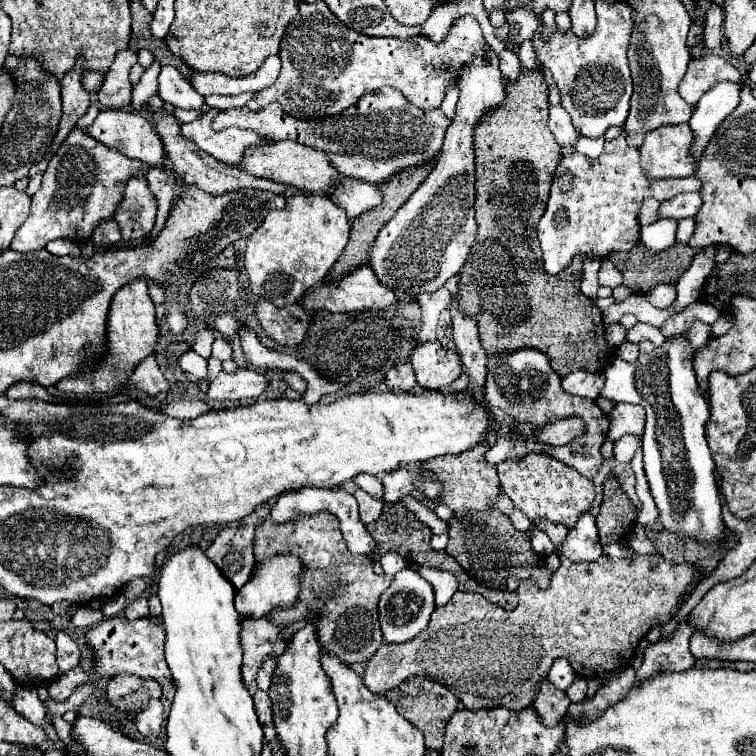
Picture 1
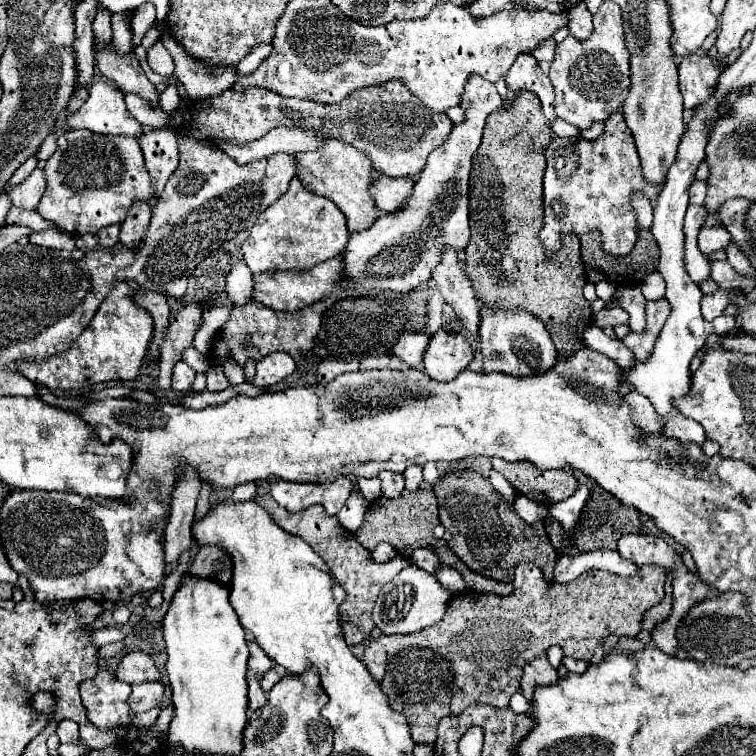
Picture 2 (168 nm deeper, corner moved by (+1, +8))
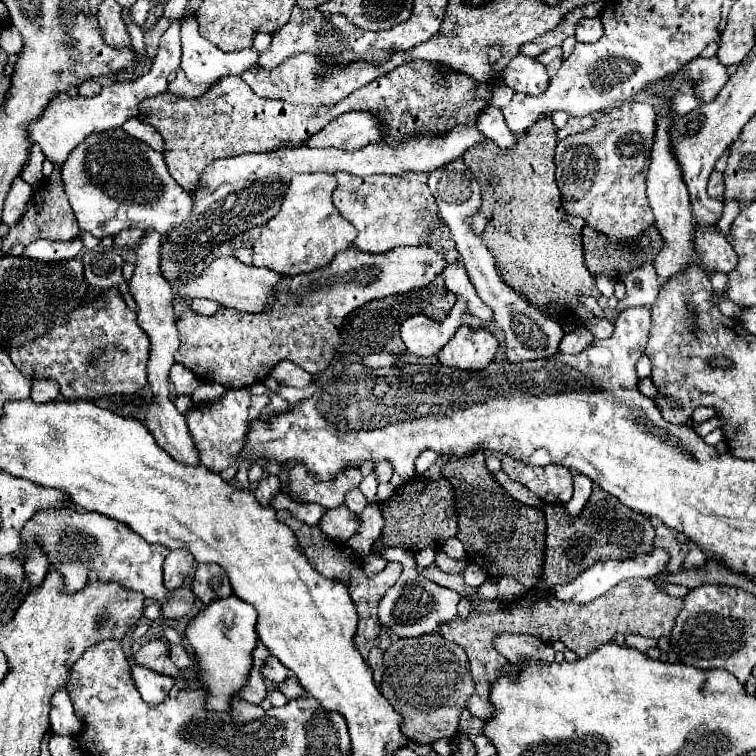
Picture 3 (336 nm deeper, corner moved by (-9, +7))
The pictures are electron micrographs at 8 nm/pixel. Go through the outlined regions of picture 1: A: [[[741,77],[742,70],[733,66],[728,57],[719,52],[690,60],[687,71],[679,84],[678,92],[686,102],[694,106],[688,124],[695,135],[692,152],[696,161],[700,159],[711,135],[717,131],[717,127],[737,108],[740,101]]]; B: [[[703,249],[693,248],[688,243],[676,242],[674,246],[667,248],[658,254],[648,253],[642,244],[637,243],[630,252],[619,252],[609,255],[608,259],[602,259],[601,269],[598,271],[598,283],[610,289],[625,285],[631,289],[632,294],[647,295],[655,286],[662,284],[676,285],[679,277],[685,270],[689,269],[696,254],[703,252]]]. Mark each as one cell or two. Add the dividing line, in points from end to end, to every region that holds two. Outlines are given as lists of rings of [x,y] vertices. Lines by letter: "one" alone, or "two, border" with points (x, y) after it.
A: two, border (741, 82), (721, 80), (713, 85), (698, 100), (694, 107)
B: two, border (608, 258), (622, 276), (623, 284)

